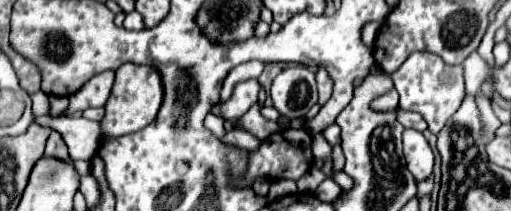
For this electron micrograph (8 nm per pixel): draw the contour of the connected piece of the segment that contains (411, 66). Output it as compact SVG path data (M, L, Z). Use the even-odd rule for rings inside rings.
M412 53L406 63L392 73L394 87L400 93L400 107L402 109L412 109L420 113L426 123L430 133L438 133L446 125L446 121L456 113L464 99L464 77L462 77L462 67L460 65L446 65L438 55L434 53Z

